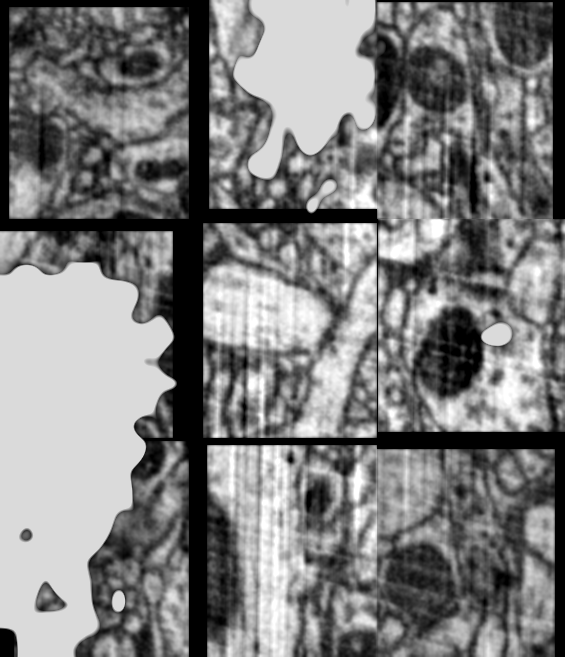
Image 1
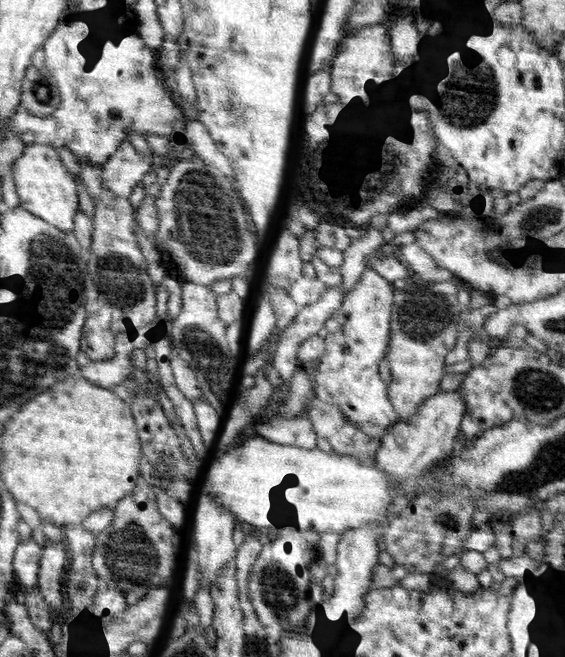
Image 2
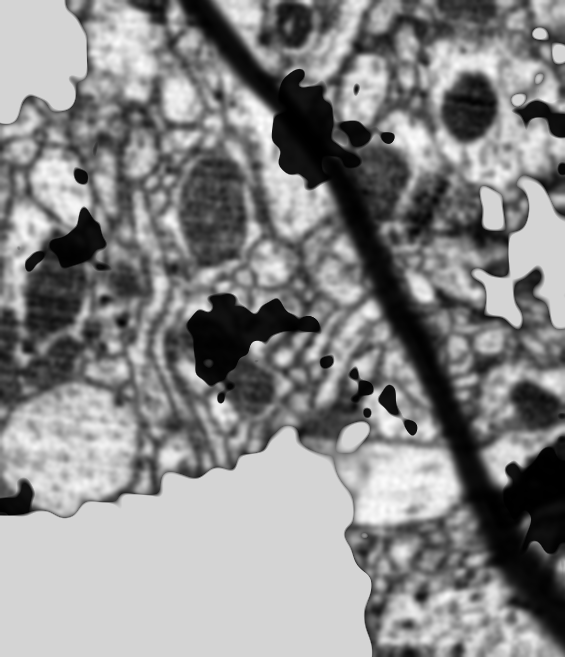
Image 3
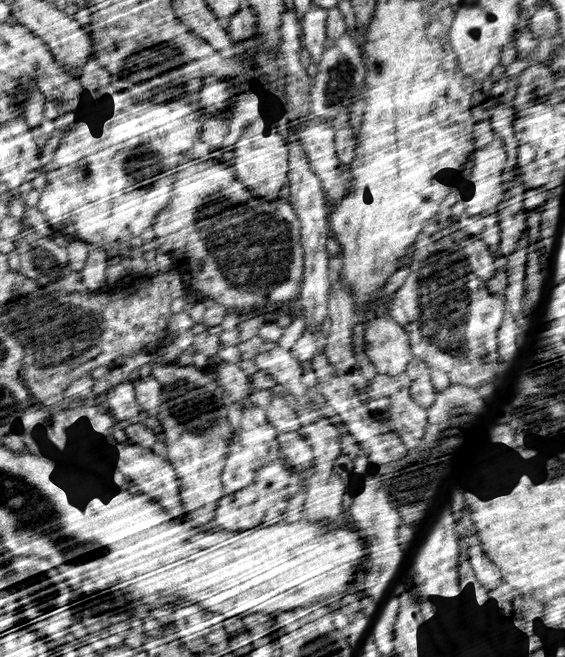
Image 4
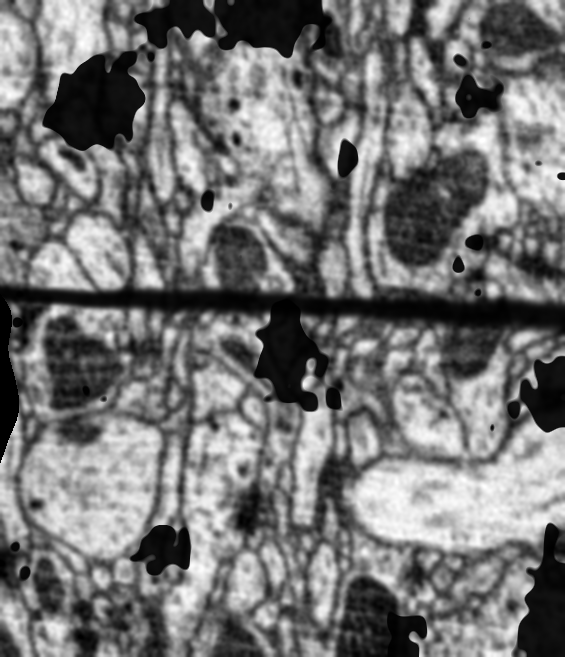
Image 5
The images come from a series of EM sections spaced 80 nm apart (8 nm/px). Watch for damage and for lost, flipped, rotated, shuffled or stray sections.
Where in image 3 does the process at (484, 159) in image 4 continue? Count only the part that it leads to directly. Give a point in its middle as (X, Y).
(117, 53)

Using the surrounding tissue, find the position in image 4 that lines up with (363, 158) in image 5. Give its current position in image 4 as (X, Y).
(312, 190)

